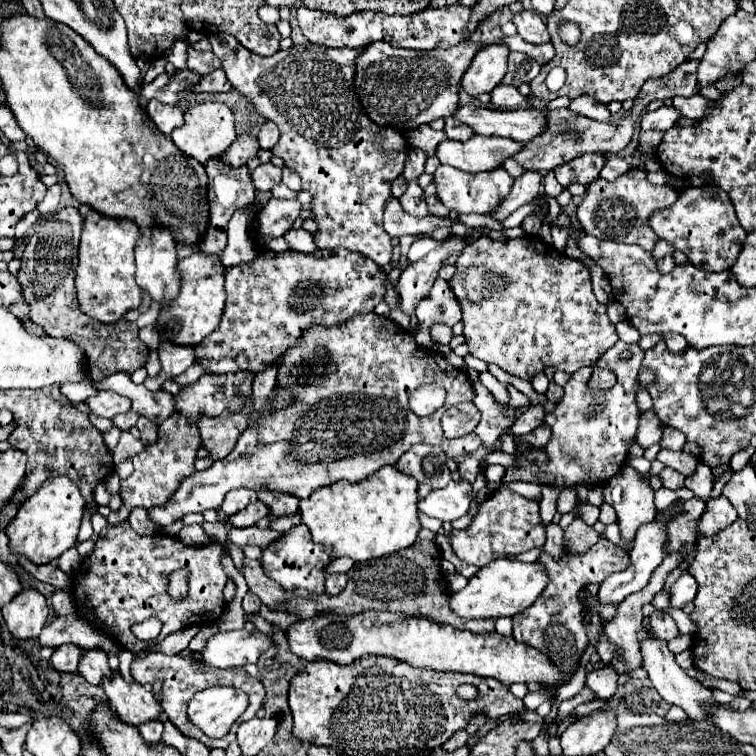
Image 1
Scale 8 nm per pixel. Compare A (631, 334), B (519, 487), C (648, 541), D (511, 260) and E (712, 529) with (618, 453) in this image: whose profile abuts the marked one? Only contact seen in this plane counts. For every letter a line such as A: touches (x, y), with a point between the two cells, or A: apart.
A: touches (627, 342)
B: touches (521, 480)
C: apart
D: touches (605, 352)
E: apart

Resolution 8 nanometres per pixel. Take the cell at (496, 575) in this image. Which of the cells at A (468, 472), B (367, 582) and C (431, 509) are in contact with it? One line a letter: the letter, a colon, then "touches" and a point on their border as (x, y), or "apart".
A: apart
B: touches (461, 616)
C: apart

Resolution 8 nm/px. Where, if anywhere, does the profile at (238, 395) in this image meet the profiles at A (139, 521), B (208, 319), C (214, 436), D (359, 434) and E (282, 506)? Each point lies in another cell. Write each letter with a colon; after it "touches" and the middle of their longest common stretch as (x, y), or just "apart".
A: touches (135, 507)
B: apart
C: touches (217, 416)
D: touches (173, 493)
E: apart

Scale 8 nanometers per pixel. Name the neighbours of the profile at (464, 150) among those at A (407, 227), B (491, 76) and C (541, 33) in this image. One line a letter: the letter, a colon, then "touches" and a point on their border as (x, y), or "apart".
A: apart
B: apart
C: apart

